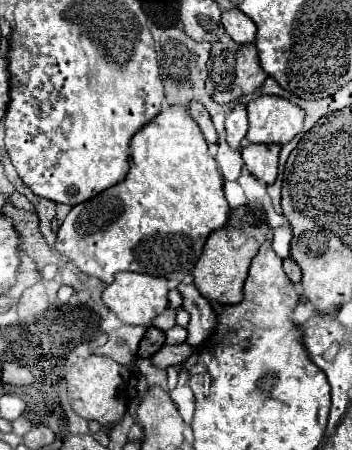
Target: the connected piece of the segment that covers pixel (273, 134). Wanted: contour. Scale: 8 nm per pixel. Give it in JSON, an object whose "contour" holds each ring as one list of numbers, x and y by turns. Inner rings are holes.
{"contour":[[261,95,255,101,247,103,247,117,249,117,249,143,263,143,263,145,285,145,289,143,301,129,305,113,295,103]]}

